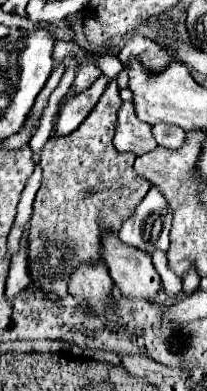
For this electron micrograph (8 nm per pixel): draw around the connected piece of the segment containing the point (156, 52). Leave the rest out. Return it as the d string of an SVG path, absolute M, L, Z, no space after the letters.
M131 35L125 41L125 47L121 49L121 59L127 61L131 55L139 57L151 71L161 71L163 67L167 67L167 63L171 63L167 51L163 51L163 47L143 35Z

